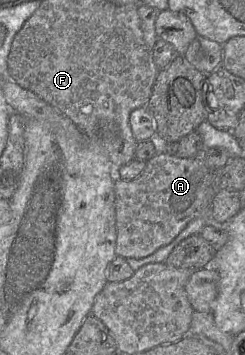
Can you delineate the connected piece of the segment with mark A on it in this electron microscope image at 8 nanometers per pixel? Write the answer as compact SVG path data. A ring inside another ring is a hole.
M202 149L202 151L200 151L196 156L191 158L179 158L166 152L157 153L155 156L153 156L146 162L145 168L141 172L141 174L135 179L133 180L117 179L115 181L115 220L116 220L116 230L117 230L116 247L115 247L116 254L125 259L144 258L151 255L159 248L172 242L177 237L177 235L188 225L188 223L197 217L209 217L211 219L211 222L208 225L215 224L212 221L212 200L218 188L219 187L217 182L217 174L211 171L206 164L205 149Z

